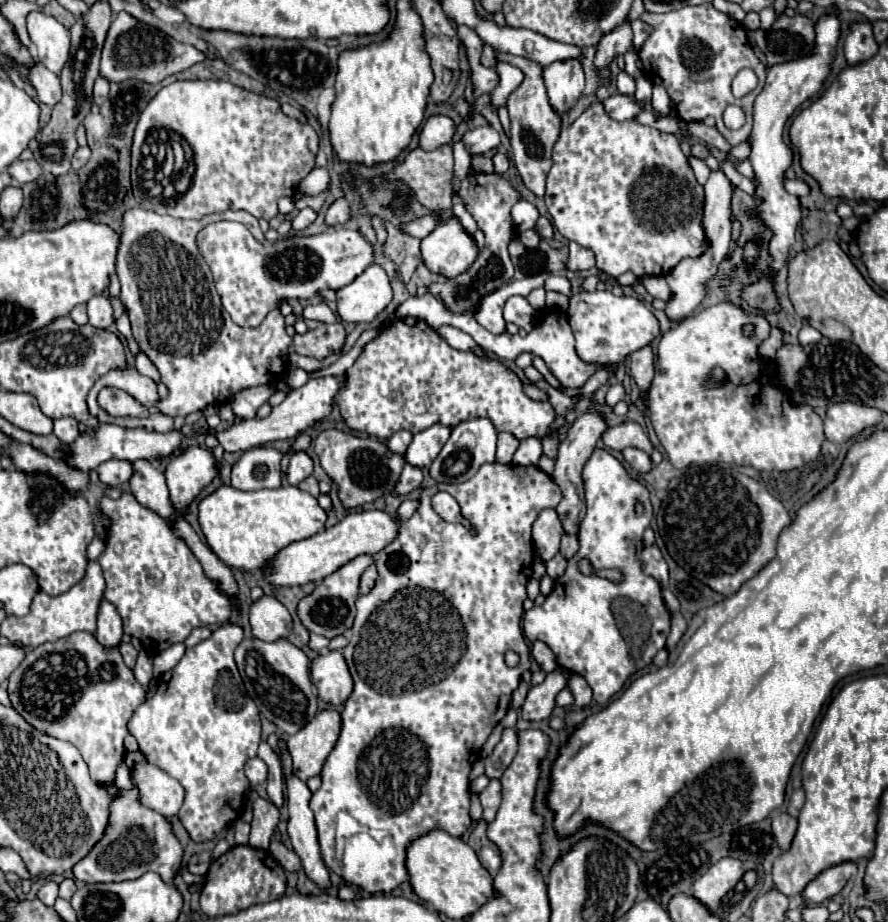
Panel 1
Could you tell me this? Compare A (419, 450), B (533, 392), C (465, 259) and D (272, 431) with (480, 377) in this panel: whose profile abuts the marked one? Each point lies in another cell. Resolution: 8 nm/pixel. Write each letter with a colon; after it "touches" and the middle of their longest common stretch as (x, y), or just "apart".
A: touches (432, 425)
B: touches (527, 395)
C: apart
D: touches (342, 390)

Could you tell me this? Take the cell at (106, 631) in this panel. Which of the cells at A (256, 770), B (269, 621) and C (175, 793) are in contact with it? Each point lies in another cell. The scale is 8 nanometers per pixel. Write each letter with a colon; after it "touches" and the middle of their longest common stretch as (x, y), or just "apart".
A: apart
B: apart
C: apart

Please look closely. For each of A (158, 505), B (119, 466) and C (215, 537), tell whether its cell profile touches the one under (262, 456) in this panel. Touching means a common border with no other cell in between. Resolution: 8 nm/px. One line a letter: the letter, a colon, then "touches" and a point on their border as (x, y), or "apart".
A: apart
B: apart
C: touches (252, 490)

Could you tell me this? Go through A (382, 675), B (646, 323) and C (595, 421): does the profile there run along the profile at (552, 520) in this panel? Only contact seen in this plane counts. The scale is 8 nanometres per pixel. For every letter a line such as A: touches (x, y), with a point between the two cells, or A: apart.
A: touches (532, 528)
B: apart
C: touches (560, 521)

